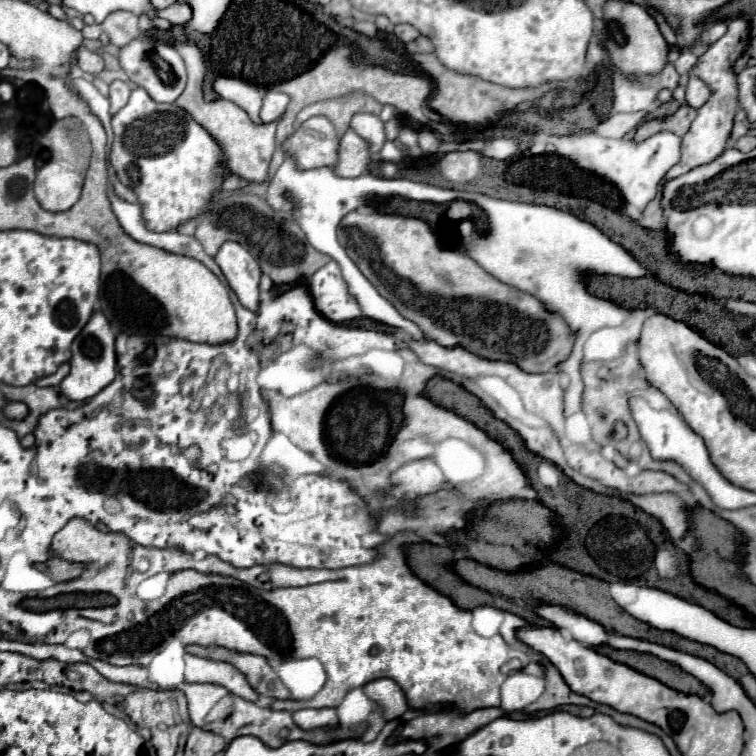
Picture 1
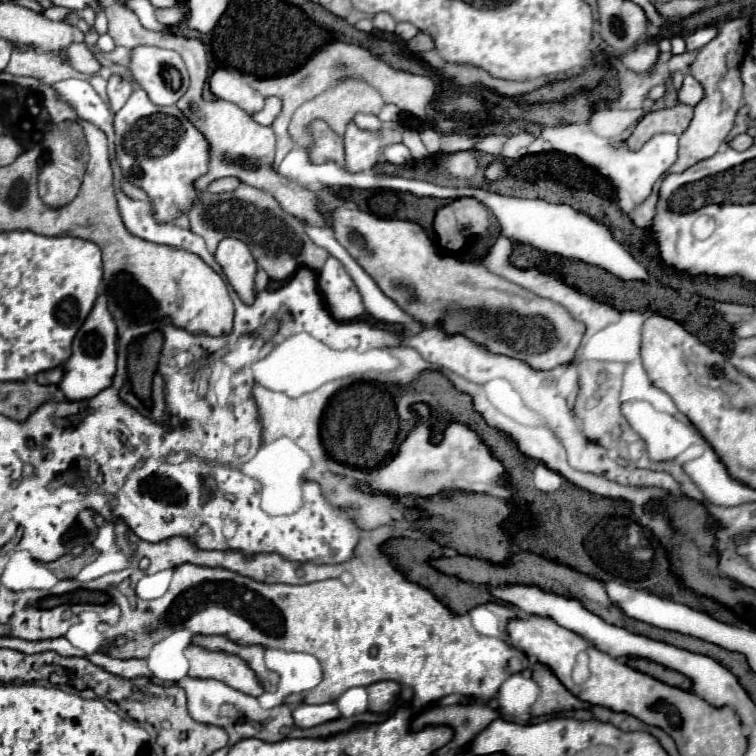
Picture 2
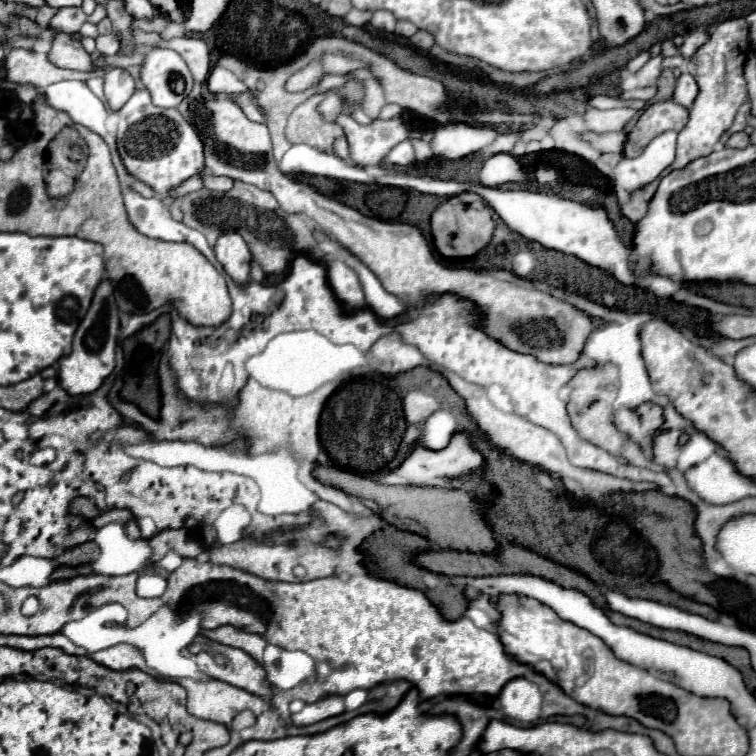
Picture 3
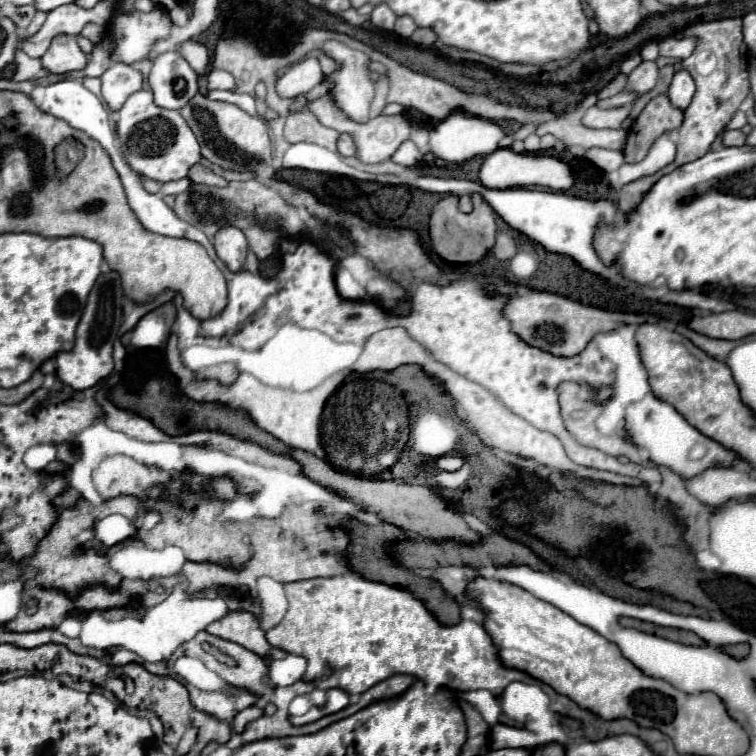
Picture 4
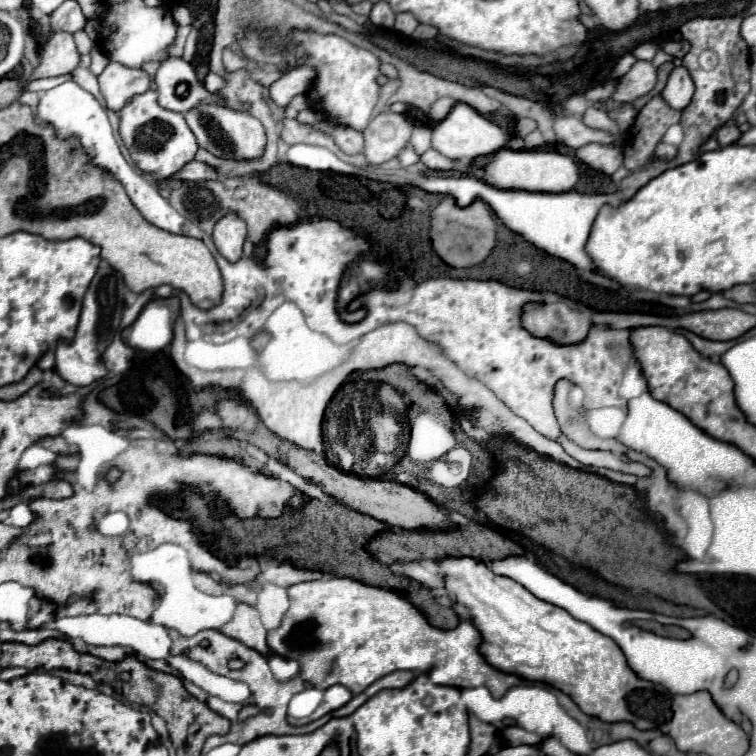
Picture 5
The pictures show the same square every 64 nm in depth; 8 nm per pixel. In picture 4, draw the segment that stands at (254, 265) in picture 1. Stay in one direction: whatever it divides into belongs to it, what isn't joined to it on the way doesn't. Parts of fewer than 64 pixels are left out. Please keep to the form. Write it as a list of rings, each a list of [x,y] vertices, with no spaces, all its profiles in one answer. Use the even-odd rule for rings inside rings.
[[[224,226],[216,232],[214,236],[214,248],[218,258],[234,272],[244,270],[244,262],[246,262],[246,252],[248,252],[248,244],[246,244],[246,236],[242,234],[242,230],[234,228],[234,226]]]

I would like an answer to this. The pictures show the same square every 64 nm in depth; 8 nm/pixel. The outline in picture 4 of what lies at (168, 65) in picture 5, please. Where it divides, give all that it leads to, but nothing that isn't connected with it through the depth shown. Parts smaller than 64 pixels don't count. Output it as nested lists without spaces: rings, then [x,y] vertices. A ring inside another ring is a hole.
[[[164,52],[152,60],[148,84],[160,108],[178,110],[198,92],[198,76],[178,52]]]

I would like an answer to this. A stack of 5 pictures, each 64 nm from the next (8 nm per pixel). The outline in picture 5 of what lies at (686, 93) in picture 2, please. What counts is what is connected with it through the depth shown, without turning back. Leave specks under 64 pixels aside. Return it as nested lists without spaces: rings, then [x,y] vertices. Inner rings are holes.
[[[684,66],[674,68],[666,88],[662,90],[664,100],[668,102],[668,106],[676,108],[676,110],[684,110],[690,104],[690,98],[694,94],[694,82],[688,74],[688,70]]]

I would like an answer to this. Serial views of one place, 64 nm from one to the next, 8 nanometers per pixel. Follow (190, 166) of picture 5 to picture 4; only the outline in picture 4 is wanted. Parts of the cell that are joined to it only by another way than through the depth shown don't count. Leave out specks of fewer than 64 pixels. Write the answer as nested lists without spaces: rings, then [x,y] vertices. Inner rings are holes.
[[[196,164],[196,166],[190,170],[188,178],[190,178],[192,182],[204,184],[204,186],[228,186],[228,180],[224,180],[224,178],[218,176],[218,174],[214,174],[210,168],[206,168],[206,166],[202,166],[202,164]]]

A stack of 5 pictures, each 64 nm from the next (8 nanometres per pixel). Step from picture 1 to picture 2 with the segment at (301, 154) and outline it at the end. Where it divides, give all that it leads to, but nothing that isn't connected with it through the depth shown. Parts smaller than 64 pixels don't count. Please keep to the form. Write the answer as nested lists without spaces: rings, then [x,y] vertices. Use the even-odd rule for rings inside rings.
[[[318,120],[310,124],[310,136],[314,140],[312,146],[308,146],[308,158],[314,164],[322,162],[344,162],[344,144],[342,136],[338,136],[326,122]]]

